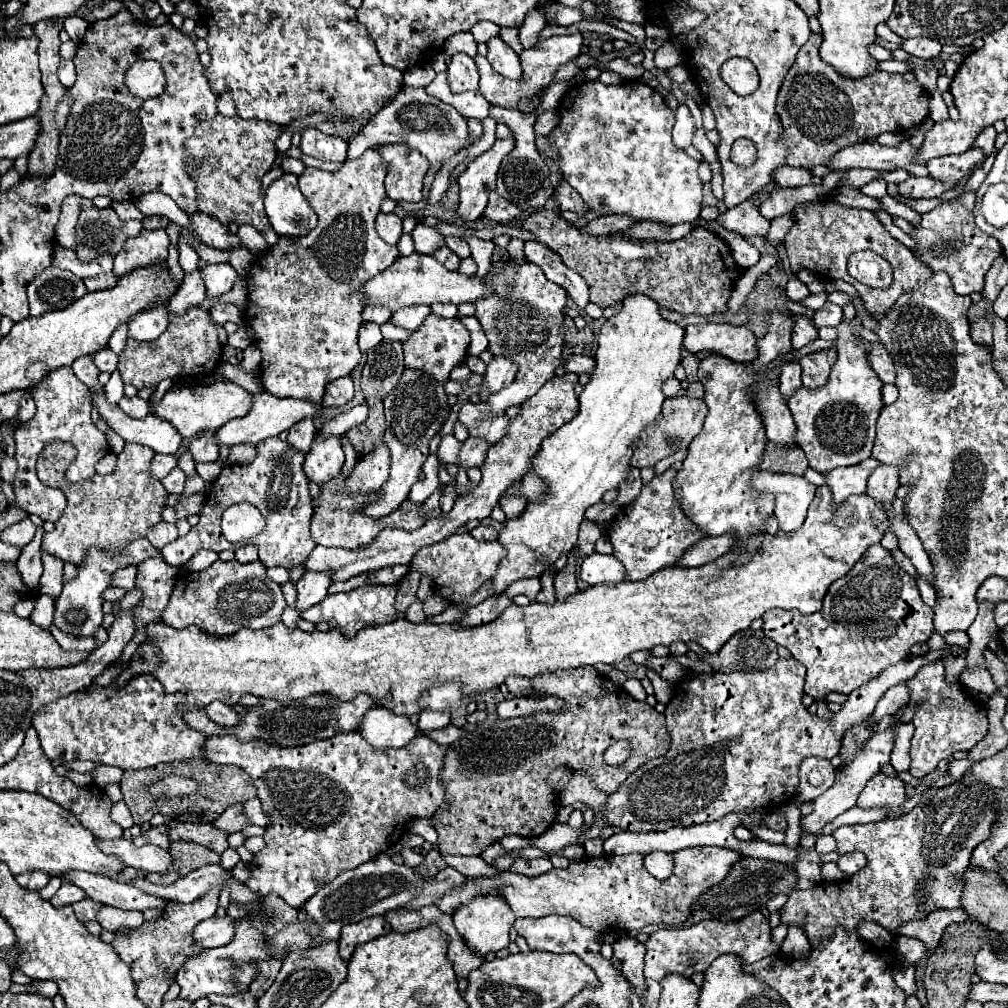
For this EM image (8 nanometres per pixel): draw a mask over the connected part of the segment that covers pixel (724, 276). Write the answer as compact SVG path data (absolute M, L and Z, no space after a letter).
M543 208L543 210L533 212L531 216L527 216L521 222L519 228L531 232L537 242L541 242L547 248L551 248L553 252L557 252L561 256L563 264L567 264L571 270L579 272L585 278L587 286L589 286L591 302L597 304L599 308L615 306L629 292L641 292L641 294L645 292L645 296L653 298L659 306L669 308L673 312L709 316L709 314L717 314L717 312L725 312L727 310L727 302L731 298L733 284L743 274L743 270L735 264L727 244L719 236L715 236L713 232L709 232L703 226L697 226L685 238L673 240L673 242L665 242L665 240L635 240L635 238L627 238L627 236L619 236L619 234L589 236L585 232L579 232L579 228L573 226L571 222L567 222L561 216L561 212Z

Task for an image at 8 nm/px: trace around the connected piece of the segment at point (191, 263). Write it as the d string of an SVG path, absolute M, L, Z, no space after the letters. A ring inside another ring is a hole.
M179 236L177 246L179 246L179 254L183 256L183 270L185 270L187 274L189 274L189 272L195 272L195 270L199 268L199 256L197 256L195 248L193 248L183 236Z

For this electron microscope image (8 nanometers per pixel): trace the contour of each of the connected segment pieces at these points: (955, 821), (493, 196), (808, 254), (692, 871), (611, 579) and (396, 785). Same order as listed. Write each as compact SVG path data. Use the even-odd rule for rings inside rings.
M963 778L961 782L951 782L939 788L929 802L915 806L905 816L887 818L871 824L841 826L833 832L837 853L841 855L850 850L865 852L867 856L865 868L853 874L851 880L841 880L833 884L823 882L811 890L795 890L787 898L785 906L779 910L781 922L785 926L801 926L809 942L817 946L819 942L829 942L829 932L839 926L845 928L847 932L855 932L861 920L877 922L885 930L895 932L901 924L921 920L933 910L961 908L963 894L961 876L965 872L965 866L969 866L971 852L975 850L975 846L979 846L979 842L989 838L995 822L997 822L997 794L993 794L993 788L983 782Z
M497 192L489 194L489 202L487 202L487 208L483 212L485 218L491 218L491 220L501 222L501 224L507 224L507 222L515 222L519 214L521 214L521 210L515 204L507 202Z
M823 198L823 200L811 202L811 204L797 204L793 210L793 216L795 216L795 222L783 240L793 274L807 268L815 274L821 274L821 276L827 276L833 280L845 280L845 282L853 284L855 290L861 294L867 314L871 314L871 316L887 314L887 310L891 310L891 306L897 302L897 298L901 294L925 286L927 280L933 276L931 268L925 262L921 262L907 246L903 246L899 240L895 240L885 230L885 226L879 222L877 214L871 210L841 206L833 198ZM857 250L877 252L887 262L891 262L895 276L893 276L893 284L887 290L869 288L849 276L847 260Z
M695 846L677 850L673 856L673 872L667 880L657 880L651 876L645 866L645 854L623 854L623 856L597 856L597 858L581 858L579 862L569 864L565 870L549 870L547 874L529 878L517 872L505 870L499 876L483 876L483 878L467 878L465 886L457 890L457 894L445 894L437 908L445 914L453 914L461 904L471 902L477 894L497 890L513 908L515 916L541 918L549 914L571 916L577 922L593 928L597 932L607 932L607 928L615 930L637 930L647 924L667 924L677 926L683 924L689 914L693 902L707 892L711 886L719 884L731 870L731 866L741 858L741 852L719 846Z
M595 552L583 560L579 576L589 586L597 586L597 584L615 586L625 578L625 566L615 556L603 556Z
M343 732L335 734L333 738L315 740L293 748L281 748L261 740L241 742L233 734L209 736L203 744L203 756L207 760L215 764L241 766L247 774L251 774L263 810L273 820L263 836L265 848L257 852L253 862L247 866L251 876L245 886L261 896L275 890L289 906L297 910L343 870L369 862L399 842L409 818L429 818L435 814L445 798L445 788L441 786L439 778L445 752L447 746L441 746L423 734L413 738L413 742L401 750L373 750L357 732Z

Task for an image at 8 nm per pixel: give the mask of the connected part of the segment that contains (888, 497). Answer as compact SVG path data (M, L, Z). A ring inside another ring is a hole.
M881 464L869 478L869 486L867 486L867 494L879 502L887 502L893 504L893 500L897 498L895 492L899 488L899 480L897 480L897 468L895 466L885 466Z

